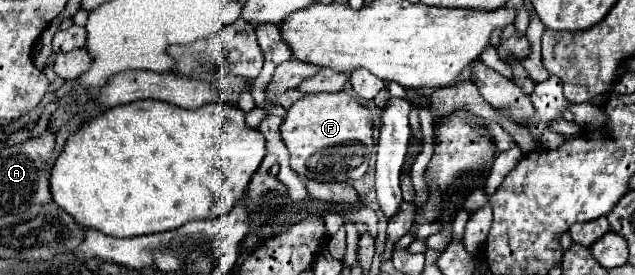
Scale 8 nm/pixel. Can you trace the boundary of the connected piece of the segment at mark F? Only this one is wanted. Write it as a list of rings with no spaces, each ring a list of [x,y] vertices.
[[[346,92],[302,96],[288,108],[280,134],[290,152],[292,170],[318,182],[346,182],[364,176],[374,150],[372,112]]]

